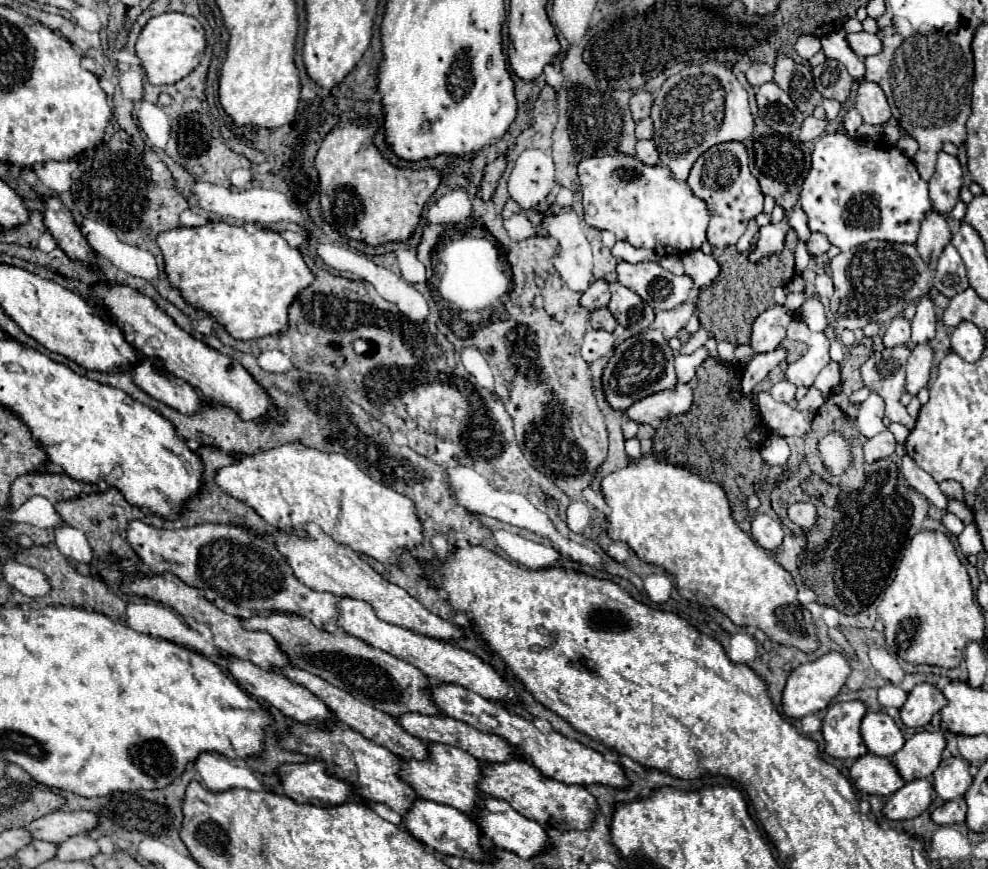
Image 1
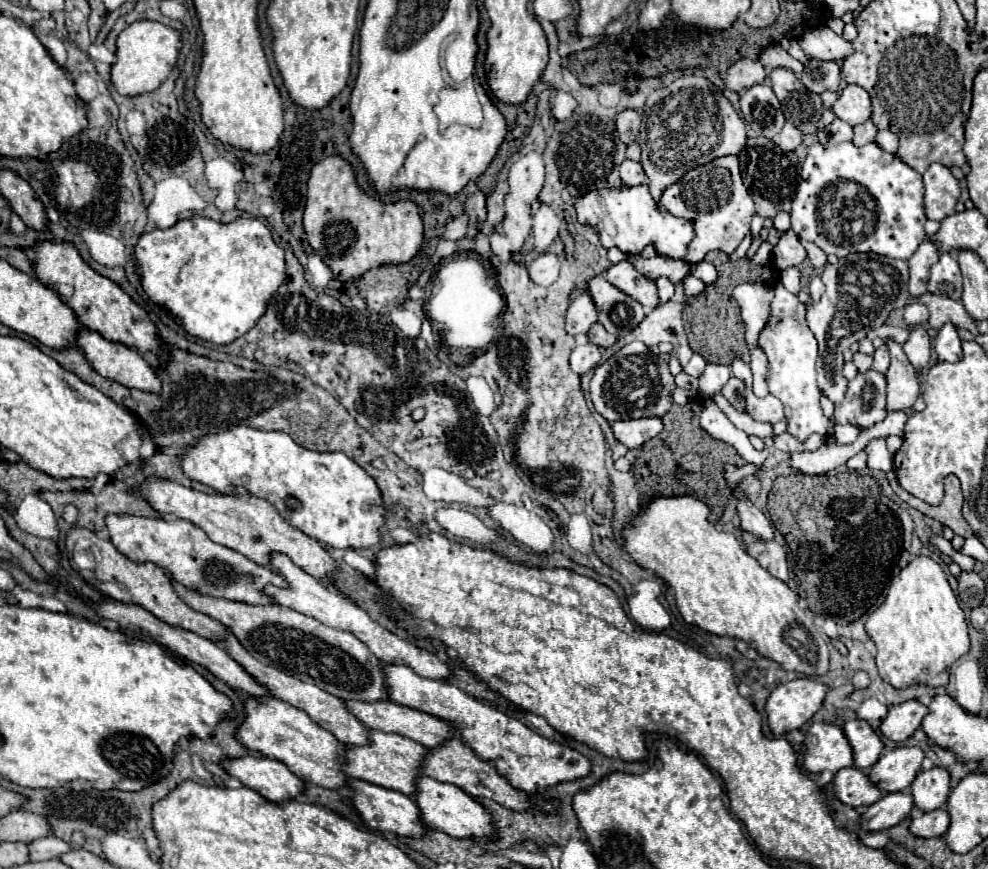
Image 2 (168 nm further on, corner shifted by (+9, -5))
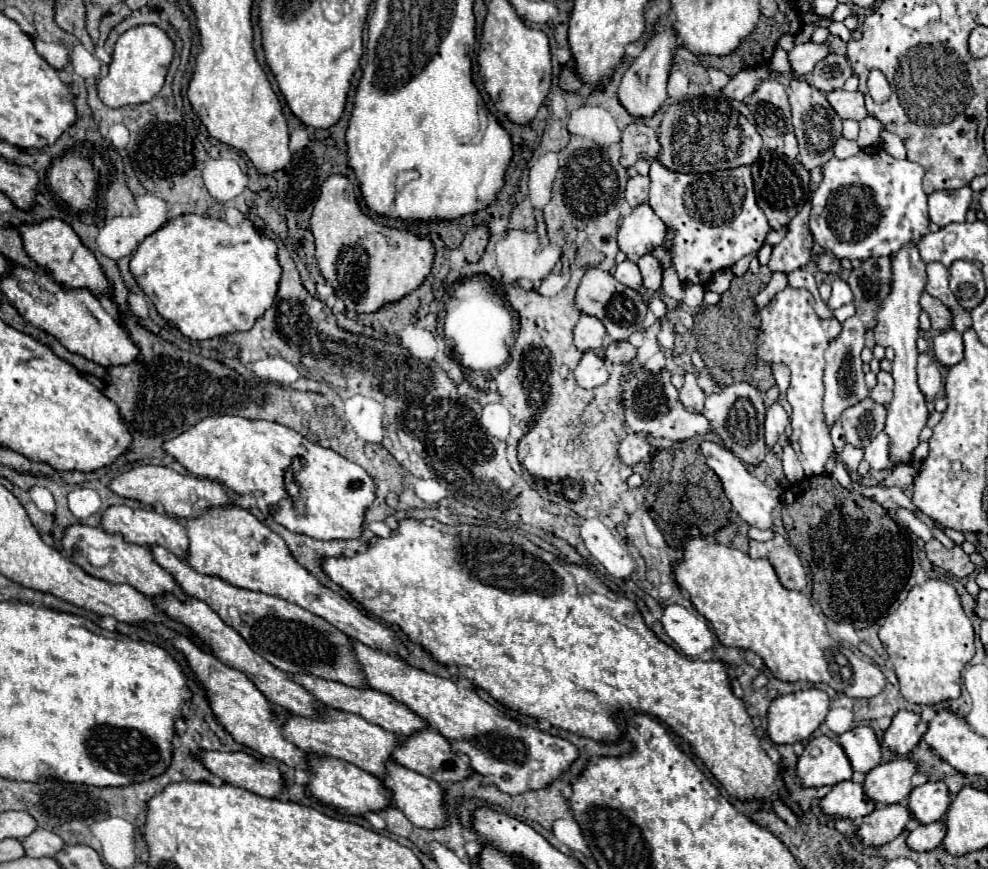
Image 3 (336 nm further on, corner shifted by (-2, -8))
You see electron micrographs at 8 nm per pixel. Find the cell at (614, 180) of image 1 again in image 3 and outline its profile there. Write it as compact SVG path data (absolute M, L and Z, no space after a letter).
M647 202L635 206L633 212L621 220L617 232L619 250L625 252L631 262L651 254L663 242L663 238L665 224Z

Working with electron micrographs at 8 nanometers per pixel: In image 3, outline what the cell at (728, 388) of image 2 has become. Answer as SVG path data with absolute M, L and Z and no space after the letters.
M739 382L723 388L719 394L711 394L705 400L703 416L711 422L713 432L719 434L725 442L725 448L729 448L735 456L739 456L743 462L759 464L767 452L765 438L763 438L763 420L765 420L765 406L763 406L765 394L751 386L749 382Z

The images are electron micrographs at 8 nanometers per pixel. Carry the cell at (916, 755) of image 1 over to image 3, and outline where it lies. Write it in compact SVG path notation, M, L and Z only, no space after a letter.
M909 756L879 764L867 774L863 782L865 792L875 802L903 804L913 790L911 778L917 770L919 770L919 762Z

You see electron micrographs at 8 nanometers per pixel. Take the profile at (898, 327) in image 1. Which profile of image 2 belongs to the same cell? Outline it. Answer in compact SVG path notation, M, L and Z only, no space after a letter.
M882 345L882 347L880 347L880 349L876 349L876 353L874 353L874 363L872 363L872 369L874 369L874 371L884 373L884 371L888 369L888 365L890 365L890 353L888 353L886 345Z

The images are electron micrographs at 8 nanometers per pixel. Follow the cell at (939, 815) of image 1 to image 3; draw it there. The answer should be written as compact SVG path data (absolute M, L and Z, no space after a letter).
M931 822L931 824L921 824L919 828L915 828L909 838L907 838L907 844L911 850L917 850L917 852L927 852L927 850L933 850L937 846L941 846L943 838L947 834L947 826L945 822Z

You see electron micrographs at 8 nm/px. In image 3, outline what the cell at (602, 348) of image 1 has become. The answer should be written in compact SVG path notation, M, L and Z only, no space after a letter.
M585 352L579 366L575 368L575 378L579 386L595 388L607 382L609 372L607 372L605 362L595 352Z

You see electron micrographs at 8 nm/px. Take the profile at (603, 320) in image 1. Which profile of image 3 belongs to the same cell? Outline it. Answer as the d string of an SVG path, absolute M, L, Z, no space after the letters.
M609 342L605 346L605 358L613 364L629 364L635 358L635 346L631 342Z

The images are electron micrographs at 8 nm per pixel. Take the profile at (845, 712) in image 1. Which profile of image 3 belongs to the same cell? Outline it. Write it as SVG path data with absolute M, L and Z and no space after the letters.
M817 736L809 740L797 762L797 776L803 786L833 786L843 780L851 780L853 768L841 748L831 736Z

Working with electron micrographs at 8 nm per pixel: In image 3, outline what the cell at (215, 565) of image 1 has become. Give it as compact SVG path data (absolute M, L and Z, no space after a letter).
M111 506L103 514L103 530L109 534L121 534L125 542L129 544L139 544L139 546L163 546L165 550L173 552L177 558L185 560L187 550L189 550L189 538L187 538L187 528L177 520L167 514L155 512L155 510L143 510L143 508L129 508L129 506Z

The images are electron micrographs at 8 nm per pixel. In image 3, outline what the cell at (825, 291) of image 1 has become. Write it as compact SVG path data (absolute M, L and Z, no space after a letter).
M835 278L835 280L831 282L831 288L833 288L833 292L831 292L831 298L829 298L829 302L827 302L827 306L829 306L831 310L833 310L833 308L839 308L839 306L843 306L843 304L849 304L849 302L853 300L851 290L847 288L847 282L845 282L845 280Z

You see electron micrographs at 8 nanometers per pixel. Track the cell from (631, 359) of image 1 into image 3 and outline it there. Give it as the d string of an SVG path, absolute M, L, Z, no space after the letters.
M645 368L631 370L623 374L621 380L621 412L625 416L627 426L633 432L649 434L653 438L665 438L671 442L691 438L695 434L711 432L711 422L701 414L689 414L679 400L677 388L671 384L671 372L649 372Z

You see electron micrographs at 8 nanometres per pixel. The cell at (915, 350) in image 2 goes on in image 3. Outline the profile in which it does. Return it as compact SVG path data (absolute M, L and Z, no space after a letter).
M929 352L919 354L919 360L917 360L917 376L919 376L919 380L917 380L919 382L919 388L925 394L925 398L927 400L935 398L943 384L941 384L941 372L939 372L937 360Z

